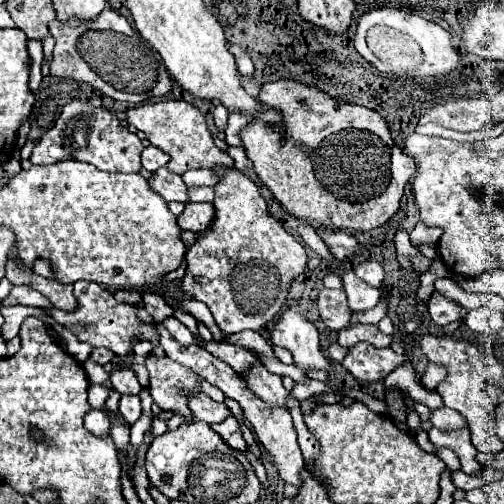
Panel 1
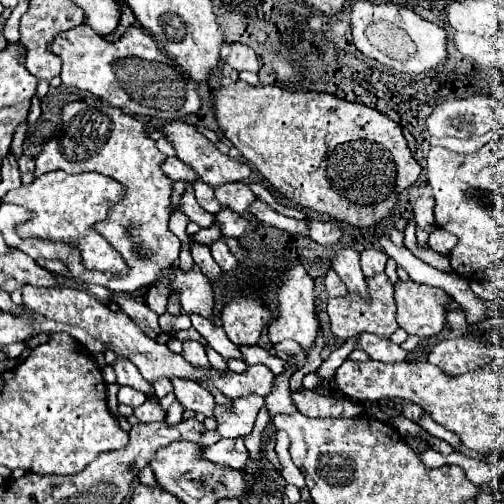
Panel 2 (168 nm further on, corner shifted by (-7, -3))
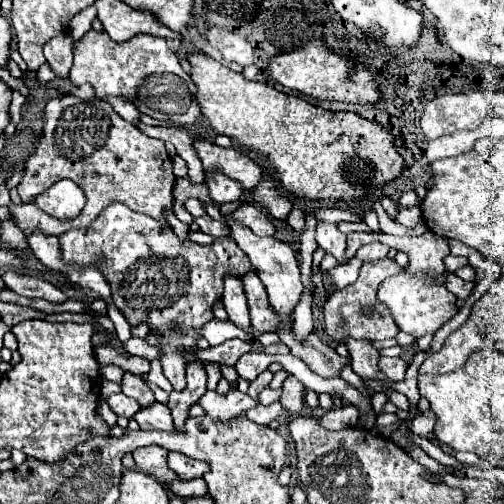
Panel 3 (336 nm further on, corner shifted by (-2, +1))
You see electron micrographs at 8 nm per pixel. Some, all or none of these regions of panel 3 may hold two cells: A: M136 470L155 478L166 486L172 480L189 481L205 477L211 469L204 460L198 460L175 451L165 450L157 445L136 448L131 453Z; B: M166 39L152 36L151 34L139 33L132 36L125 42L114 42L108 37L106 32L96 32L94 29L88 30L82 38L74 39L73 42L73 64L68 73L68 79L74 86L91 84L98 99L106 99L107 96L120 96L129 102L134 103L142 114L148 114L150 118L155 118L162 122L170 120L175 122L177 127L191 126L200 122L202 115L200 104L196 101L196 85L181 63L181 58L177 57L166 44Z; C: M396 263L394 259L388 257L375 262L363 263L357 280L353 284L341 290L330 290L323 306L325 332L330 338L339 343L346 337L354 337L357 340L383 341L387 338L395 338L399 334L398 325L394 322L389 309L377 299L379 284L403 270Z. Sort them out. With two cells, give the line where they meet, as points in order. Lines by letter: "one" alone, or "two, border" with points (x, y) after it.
A: two, border (169, 451), (166, 456), (167, 465), (179, 478)
B: one
C: one

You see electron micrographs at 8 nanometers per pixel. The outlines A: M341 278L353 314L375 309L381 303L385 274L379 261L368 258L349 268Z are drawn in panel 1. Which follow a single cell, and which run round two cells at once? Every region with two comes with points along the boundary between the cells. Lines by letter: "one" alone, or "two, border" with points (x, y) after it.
A: two, border (351, 268), (357, 278), (381, 290)

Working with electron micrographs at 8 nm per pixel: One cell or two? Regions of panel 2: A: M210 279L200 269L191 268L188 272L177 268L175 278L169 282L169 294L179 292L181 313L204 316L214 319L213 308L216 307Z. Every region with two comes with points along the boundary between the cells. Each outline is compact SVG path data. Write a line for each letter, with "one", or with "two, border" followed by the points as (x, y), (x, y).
A: one

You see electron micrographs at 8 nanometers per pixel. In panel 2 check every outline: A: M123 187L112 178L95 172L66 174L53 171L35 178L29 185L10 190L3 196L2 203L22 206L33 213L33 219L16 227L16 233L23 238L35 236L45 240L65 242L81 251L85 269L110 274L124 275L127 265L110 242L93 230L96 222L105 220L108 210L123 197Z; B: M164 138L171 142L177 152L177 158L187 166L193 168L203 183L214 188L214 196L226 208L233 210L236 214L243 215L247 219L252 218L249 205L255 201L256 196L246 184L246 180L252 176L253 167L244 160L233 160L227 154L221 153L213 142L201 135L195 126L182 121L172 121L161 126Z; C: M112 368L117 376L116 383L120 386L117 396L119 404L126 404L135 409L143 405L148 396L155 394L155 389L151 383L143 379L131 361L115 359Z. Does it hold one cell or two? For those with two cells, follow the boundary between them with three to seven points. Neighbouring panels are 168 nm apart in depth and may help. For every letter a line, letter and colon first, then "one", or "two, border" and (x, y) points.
A: one
B: two, border (244, 181), (235, 180), (221, 183), (214, 189)
C: two, border (120, 387), (130, 386), (147, 396)

